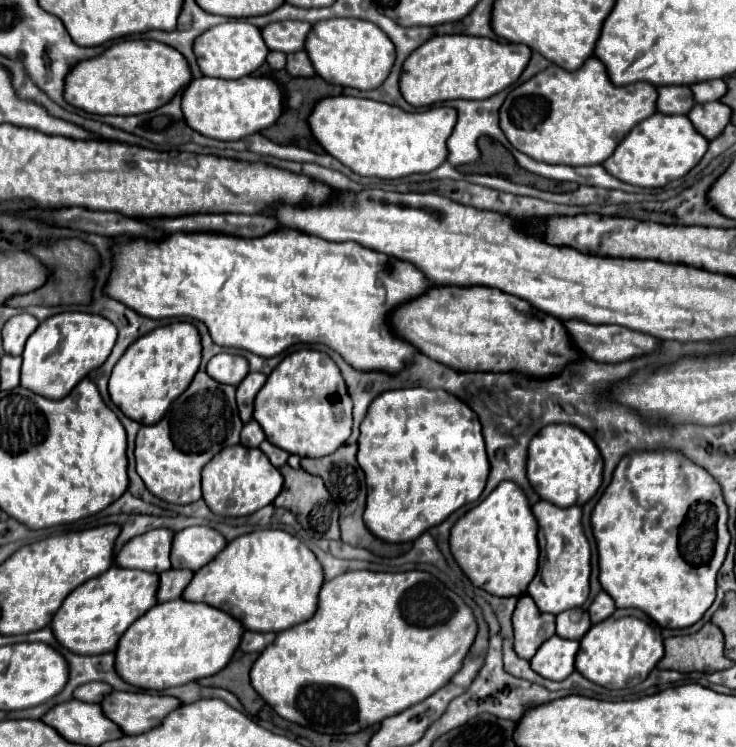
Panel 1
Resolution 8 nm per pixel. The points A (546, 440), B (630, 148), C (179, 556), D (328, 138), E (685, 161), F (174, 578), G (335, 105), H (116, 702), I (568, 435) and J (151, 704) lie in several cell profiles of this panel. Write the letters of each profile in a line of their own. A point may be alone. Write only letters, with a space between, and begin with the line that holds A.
A I
B E
C
D G
F
H J

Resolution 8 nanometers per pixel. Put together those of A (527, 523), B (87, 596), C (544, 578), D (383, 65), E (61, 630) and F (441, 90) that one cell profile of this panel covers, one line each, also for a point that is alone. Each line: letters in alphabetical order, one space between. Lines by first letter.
A
B E
C
D
F

